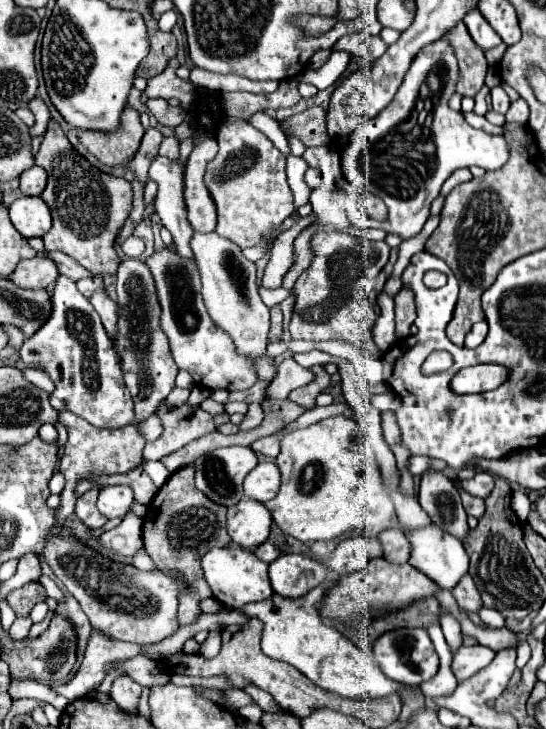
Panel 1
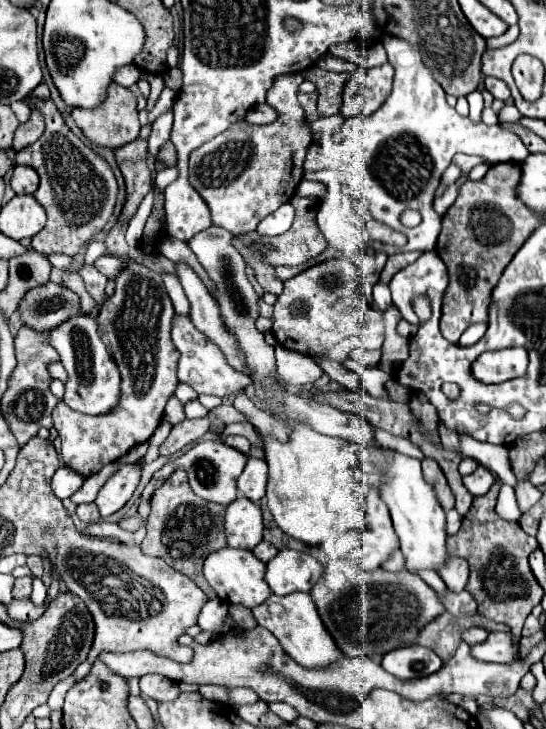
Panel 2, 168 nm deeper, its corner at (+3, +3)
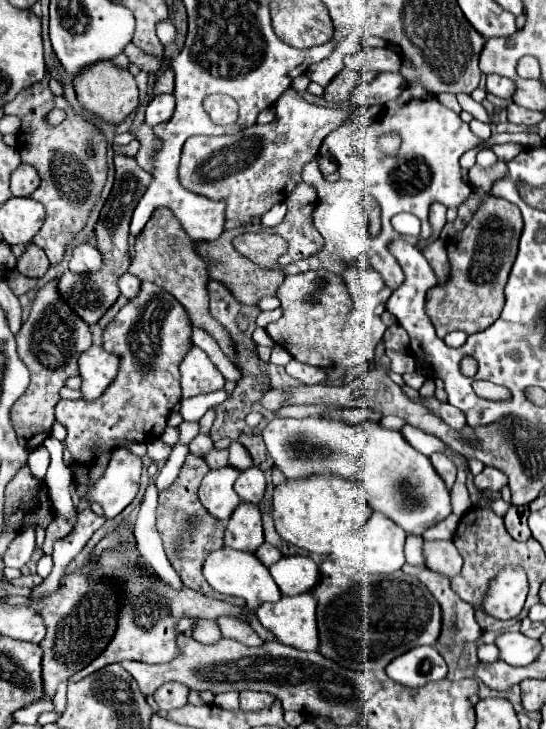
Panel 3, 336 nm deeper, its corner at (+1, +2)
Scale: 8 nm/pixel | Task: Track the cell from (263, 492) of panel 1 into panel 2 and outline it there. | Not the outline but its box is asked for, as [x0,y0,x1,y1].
[237,457,269,503]

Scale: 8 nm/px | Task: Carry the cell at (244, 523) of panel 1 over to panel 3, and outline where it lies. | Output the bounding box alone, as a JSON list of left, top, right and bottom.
[225,502,263,552]

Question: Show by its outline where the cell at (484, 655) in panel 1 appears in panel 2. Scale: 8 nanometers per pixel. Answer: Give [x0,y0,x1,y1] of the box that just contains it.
[471,631,519,663]

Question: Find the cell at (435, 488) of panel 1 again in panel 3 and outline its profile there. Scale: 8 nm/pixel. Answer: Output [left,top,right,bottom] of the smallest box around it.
[431,452,455,488]

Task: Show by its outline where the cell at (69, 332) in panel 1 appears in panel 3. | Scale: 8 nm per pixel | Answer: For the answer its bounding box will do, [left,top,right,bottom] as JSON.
[79,346,119,400]

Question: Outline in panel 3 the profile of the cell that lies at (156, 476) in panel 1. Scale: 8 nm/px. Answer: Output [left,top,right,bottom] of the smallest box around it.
[199,466,241,520]

